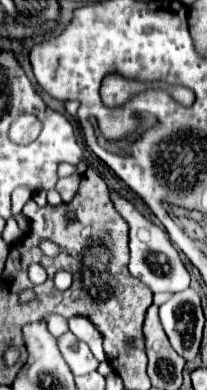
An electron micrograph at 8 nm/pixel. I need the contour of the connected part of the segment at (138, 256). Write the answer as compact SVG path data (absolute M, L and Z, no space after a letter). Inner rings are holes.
M111 191L109 197L111 197L115 209L129 223L129 249L131 249L129 271L131 271L131 275L141 279L153 293L161 293L161 291L177 293L177 291L187 289L189 287L189 271L185 269L177 249L171 245L169 235L165 233L165 229L161 229L155 223L151 223L149 219L145 219L127 199L123 199L115 191Z

